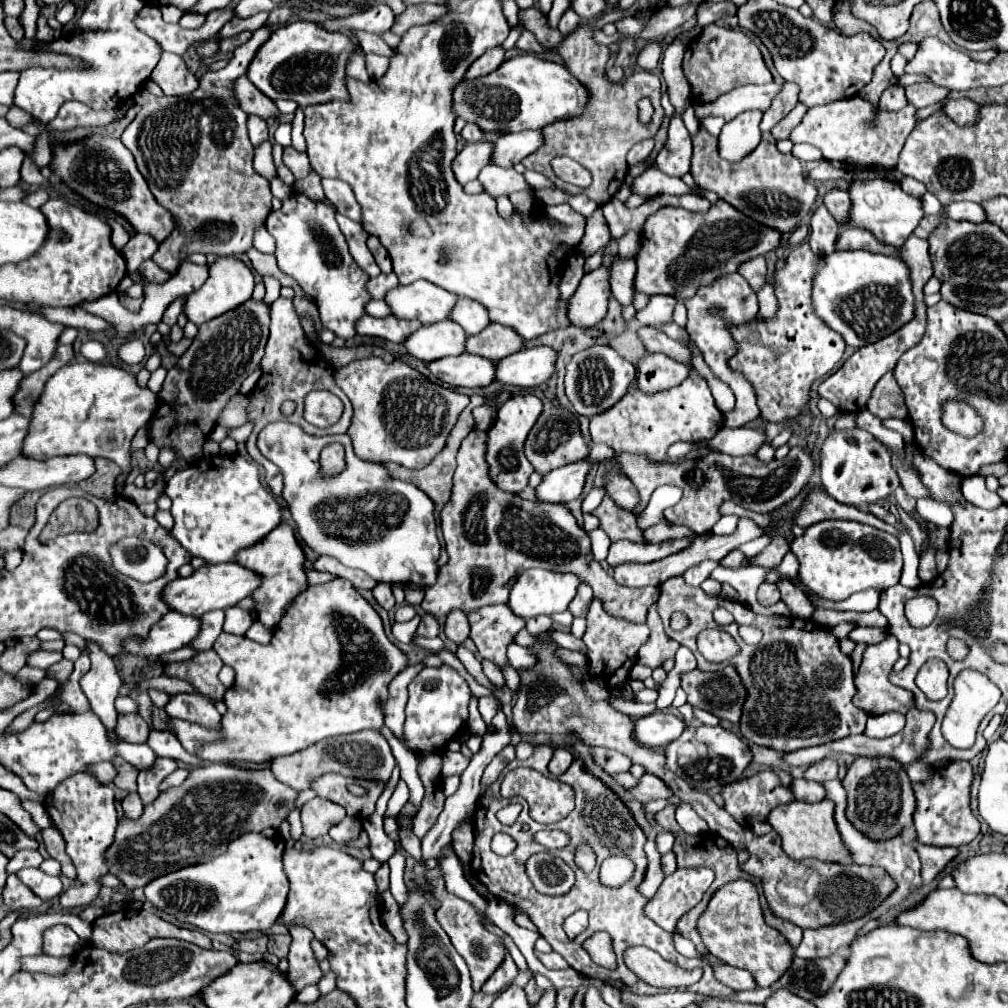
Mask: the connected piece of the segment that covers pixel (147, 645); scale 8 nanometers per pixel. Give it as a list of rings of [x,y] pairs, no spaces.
[[[169,611],[149,629],[147,637],[127,637],[123,649],[129,655],[157,657],[175,649],[185,647],[199,633],[201,621],[189,615]]]

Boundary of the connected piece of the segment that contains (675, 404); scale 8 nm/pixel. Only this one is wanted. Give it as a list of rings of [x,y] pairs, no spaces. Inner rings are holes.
[[[691,369],[691,375],[677,387],[659,393],[627,393],[613,409],[591,417],[589,431],[593,443],[605,443],[615,453],[645,453],[655,461],[667,459],[667,447],[675,441],[703,441],[715,437],[723,427],[723,415],[707,387],[707,381]]]

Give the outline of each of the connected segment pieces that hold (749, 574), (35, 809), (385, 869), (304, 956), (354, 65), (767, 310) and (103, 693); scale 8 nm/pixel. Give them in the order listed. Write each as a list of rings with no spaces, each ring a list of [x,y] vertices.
[[[719,565],[712,571],[710,578],[720,583],[729,583],[740,595],[738,601],[747,605],[755,613],[769,617],[788,617],[790,616],[790,611],[783,601],[779,601],[770,607],[763,607],[756,600],[757,589],[764,582],[768,572],[768,569],[761,566],[733,570]]]
[[[25,799],[25,801],[23,801],[23,809],[31,813],[33,821],[35,821],[35,823],[37,823],[41,829],[47,829],[47,827],[51,827],[49,815],[45,815],[45,809],[43,809],[43,805],[41,805],[41,803],[37,803],[37,801],[31,801],[31,799]]]
[[[383,863],[377,873],[375,873],[375,883],[377,883],[377,889],[383,893],[389,889],[389,865]]]
[[[293,929],[289,933],[293,937],[293,943],[291,943],[291,949],[287,955],[287,959],[291,959],[287,979],[299,993],[303,987],[315,985],[323,973],[319,971],[319,963],[315,961],[313,951],[309,947],[313,933],[309,933],[309,929]]]
[[[361,47],[353,49],[351,57],[349,57],[349,63],[347,63],[347,75],[359,79],[359,81],[371,81],[371,77],[367,75],[365,71],[365,51]]]
[[[769,281],[759,289],[757,297],[759,297],[759,305],[761,305],[759,315],[761,315],[761,317],[773,317],[775,311],[777,311],[777,299],[775,299],[775,295],[773,295],[773,287],[771,287]]]
[[[86,640],[91,671],[81,679],[81,689],[87,695],[91,709],[101,717],[103,725],[115,731],[115,699],[123,685],[113,659],[96,643]]]

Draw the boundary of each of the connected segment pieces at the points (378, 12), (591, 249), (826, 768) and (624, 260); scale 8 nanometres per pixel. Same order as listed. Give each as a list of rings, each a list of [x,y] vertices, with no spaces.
[[[379,3],[379,5],[373,5],[365,11],[351,13],[349,17],[327,20],[321,25],[330,32],[345,33],[350,29],[363,29],[363,31],[379,35],[379,33],[391,29],[393,19],[395,19],[395,15],[393,15],[391,7],[385,3]]]
[[[597,207],[597,211],[587,219],[587,227],[585,227],[585,235],[581,239],[581,243],[577,245],[577,253],[581,253],[583,257],[589,257],[593,253],[597,253],[601,247],[605,247],[609,243],[609,229],[605,223],[605,217],[601,213],[601,209]]]
[[[823,759],[819,763],[813,763],[807,771],[805,771],[805,779],[809,781],[827,781],[827,779],[837,779],[839,773],[839,763],[837,759]]]
[[[613,255],[611,267],[609,267],[609,283],[612,295],[623,305],[633,303],[636,291],[634,290],[634,278],[636,275],[636,263],[629,257]]]

